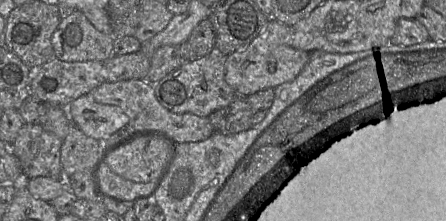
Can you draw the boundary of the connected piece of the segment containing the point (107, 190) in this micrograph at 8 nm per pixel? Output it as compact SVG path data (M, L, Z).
M103 165L99 173L100 188L107 197L112 197L119 201L135 200L143 195L151 193L157 189L159 184L155 182L137 183L128 180L110 169L109 166Z

